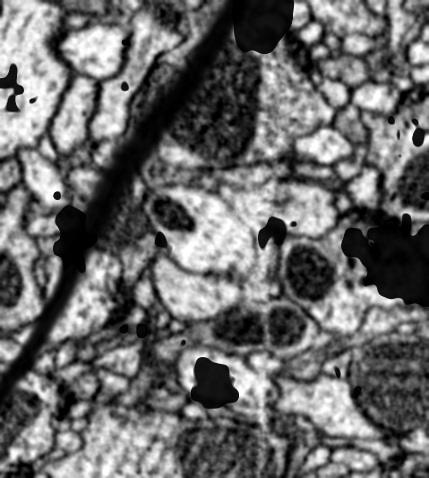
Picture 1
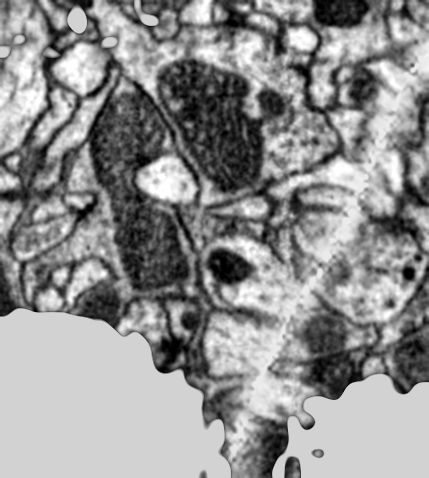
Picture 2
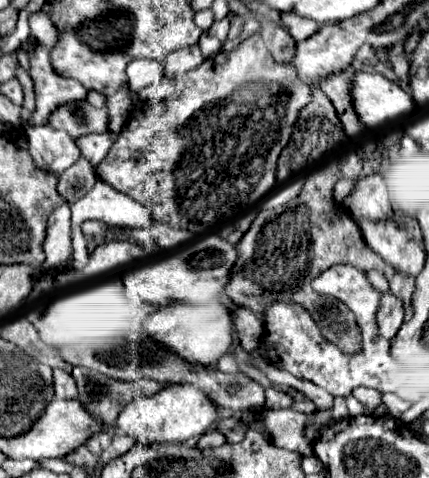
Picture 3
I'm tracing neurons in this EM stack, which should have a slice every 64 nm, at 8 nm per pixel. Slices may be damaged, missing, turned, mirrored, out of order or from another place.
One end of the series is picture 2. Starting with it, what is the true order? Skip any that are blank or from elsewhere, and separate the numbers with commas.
2, 3, 1

